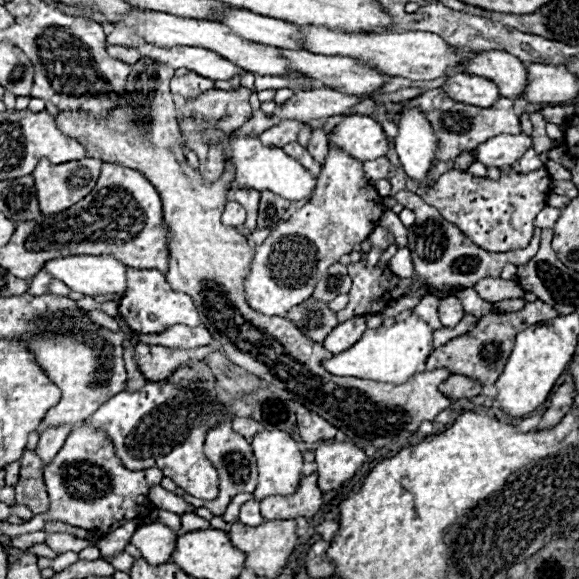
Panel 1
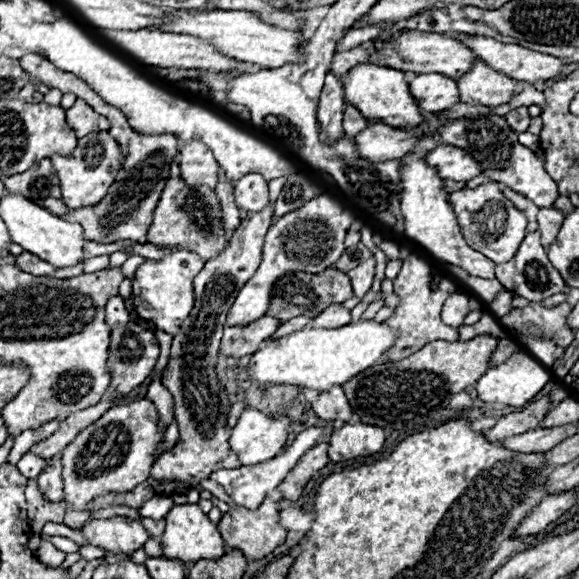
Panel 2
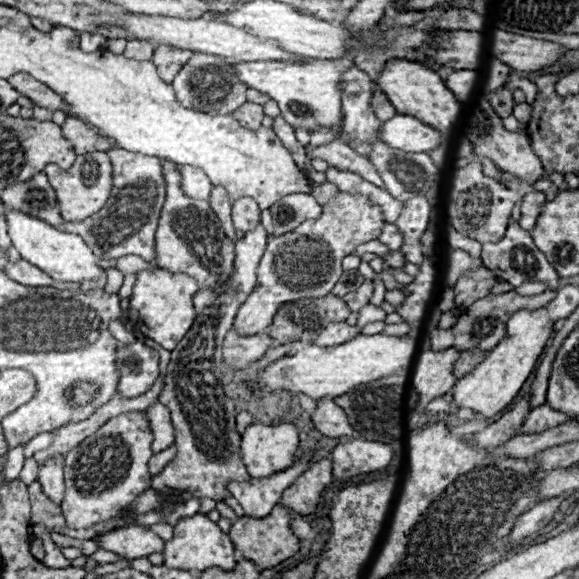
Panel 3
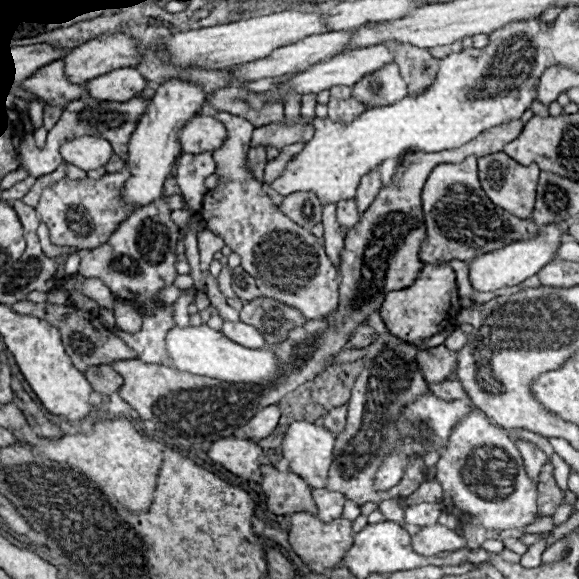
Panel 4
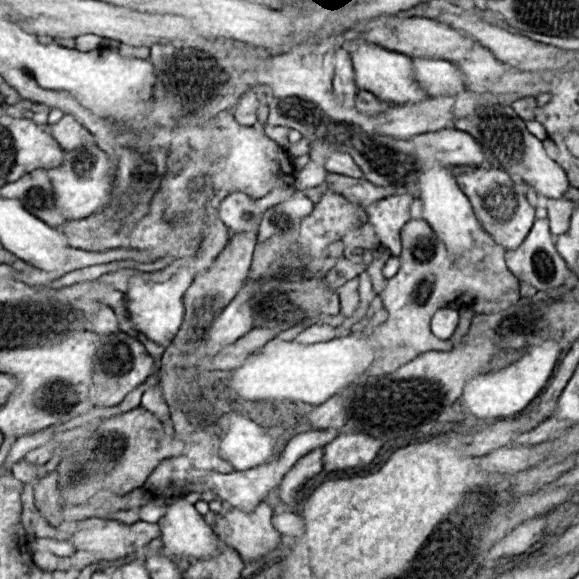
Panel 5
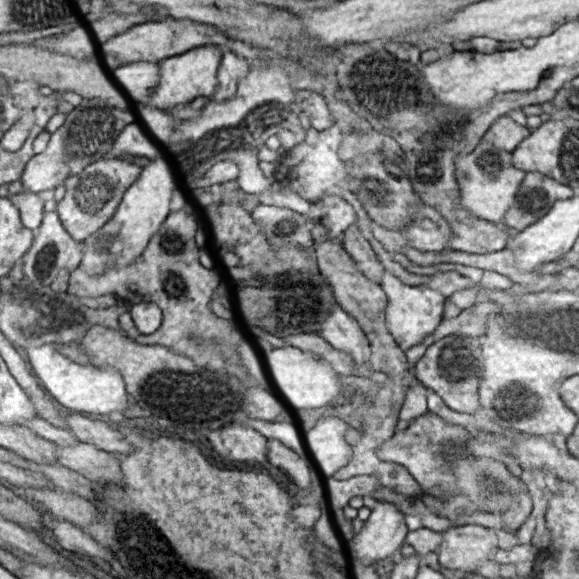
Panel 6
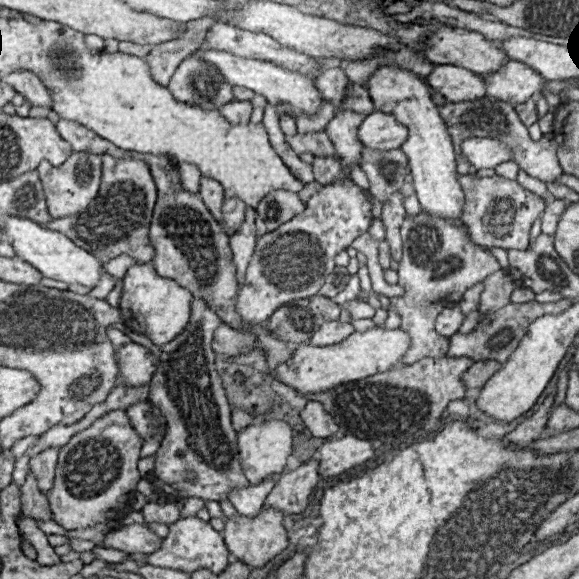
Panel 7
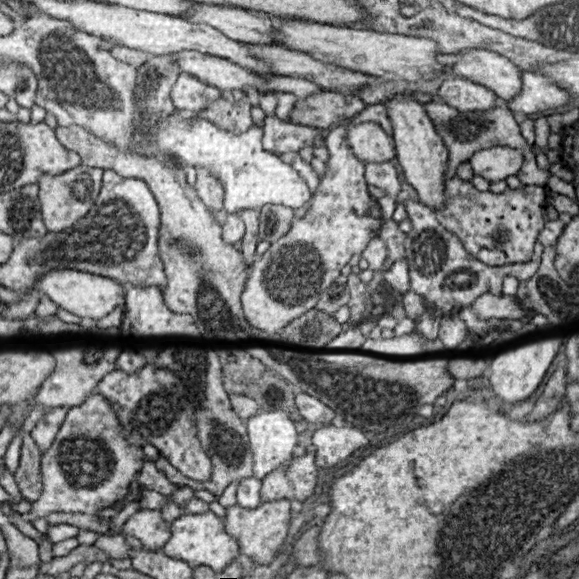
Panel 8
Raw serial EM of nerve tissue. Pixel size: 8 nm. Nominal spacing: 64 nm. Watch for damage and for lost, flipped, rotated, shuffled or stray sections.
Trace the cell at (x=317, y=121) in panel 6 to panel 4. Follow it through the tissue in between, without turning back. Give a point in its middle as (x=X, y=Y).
(x=345, y=110)

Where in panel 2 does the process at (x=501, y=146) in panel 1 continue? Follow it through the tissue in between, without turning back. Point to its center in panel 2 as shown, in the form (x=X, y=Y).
(x=453, y=164)

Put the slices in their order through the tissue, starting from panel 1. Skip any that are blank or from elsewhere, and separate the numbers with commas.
1, 8, 4, 7, 3, 2, 5, 6

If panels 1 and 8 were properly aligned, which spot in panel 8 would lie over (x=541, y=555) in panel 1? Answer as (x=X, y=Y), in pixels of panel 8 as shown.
(x=541, y=551)

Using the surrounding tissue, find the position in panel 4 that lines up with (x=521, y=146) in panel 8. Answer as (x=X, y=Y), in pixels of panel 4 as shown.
(x=58, y=134)

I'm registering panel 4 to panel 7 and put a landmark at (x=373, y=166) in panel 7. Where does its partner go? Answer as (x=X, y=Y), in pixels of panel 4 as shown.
(x=205, y=166)

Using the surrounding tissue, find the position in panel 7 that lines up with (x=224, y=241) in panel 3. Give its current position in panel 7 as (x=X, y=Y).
(x=215, y=238)

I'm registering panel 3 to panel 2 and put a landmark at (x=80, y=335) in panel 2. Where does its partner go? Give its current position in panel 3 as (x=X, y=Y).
(x=78, y=347)

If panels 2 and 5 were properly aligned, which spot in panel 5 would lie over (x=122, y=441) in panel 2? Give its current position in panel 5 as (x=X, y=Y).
(x=117, y=448)

